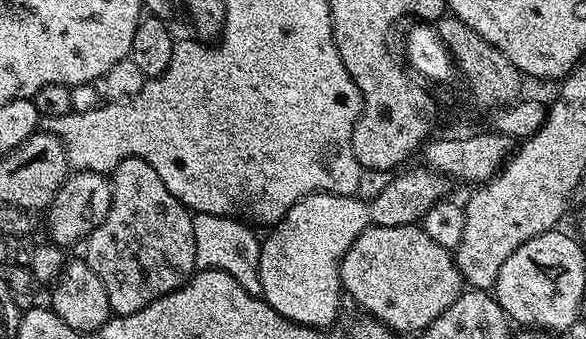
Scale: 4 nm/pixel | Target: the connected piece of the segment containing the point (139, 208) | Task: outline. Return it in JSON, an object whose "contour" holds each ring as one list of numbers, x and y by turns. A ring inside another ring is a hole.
{"contour":[[126,158,125,160,121,160,121,164,117,164,117,168,111,171,109,177,111,180,111,207,109,208,109,216,105,216,105,220,101,225,87,238,85,243,85,249,87,249,85,260,89,264,89,268,93,268,93,272,97,272,97,276,101,276,101,284,105,284,105,292,109,296,112,315,122,316,132,314,133,312,141,312,141,308,145,308,148,304,155,302,169,292,180,290,185,283,191,281,192,274,196,273,197,270,194,260,193,214,183,203,176,200,173,192,169,192,169,188,165,188,165,184,161,181,161,176,157,176,157,172,145,160,141,160,140,158]]}

